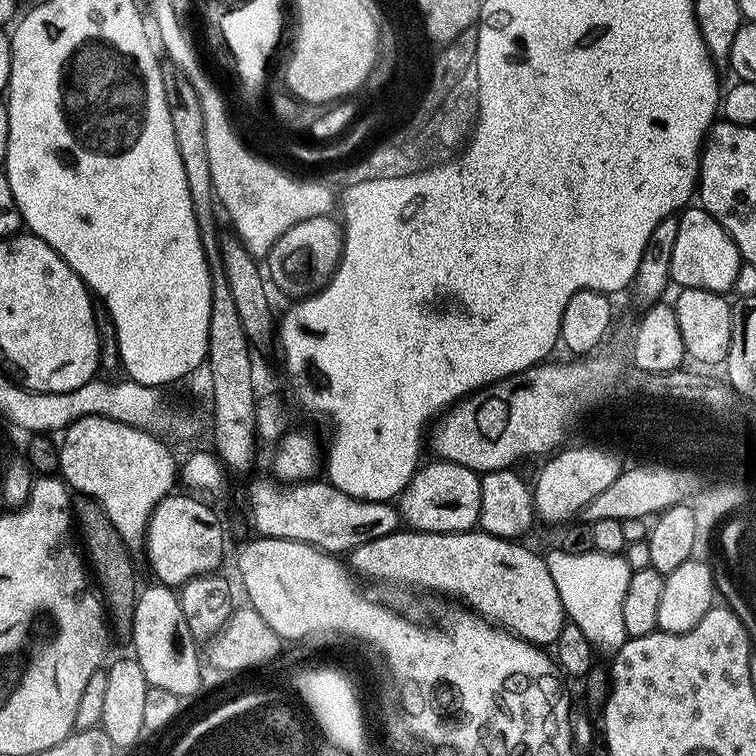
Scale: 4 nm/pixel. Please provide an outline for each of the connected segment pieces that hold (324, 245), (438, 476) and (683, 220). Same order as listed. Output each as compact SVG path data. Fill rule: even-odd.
M331 215L318 218L306 218L306 222L298 222L274 242L274 246L266 257L266 272L271 283L281 288L288 298L307 298L313 292L319 292L328 279L332 277L337 264L340 263L342 247L342 228Z
M437 459L436 464L425 463L417 467L412 481L407 484L398 497L399 519L414 532L470 532L480 523L482 490L480 489L481 473L461 464L450 464Z
M688 206L679 213L678 230L670 254L670 280L673 285L728 294L735 289L741 265L738 246L709 212L699 206Z

